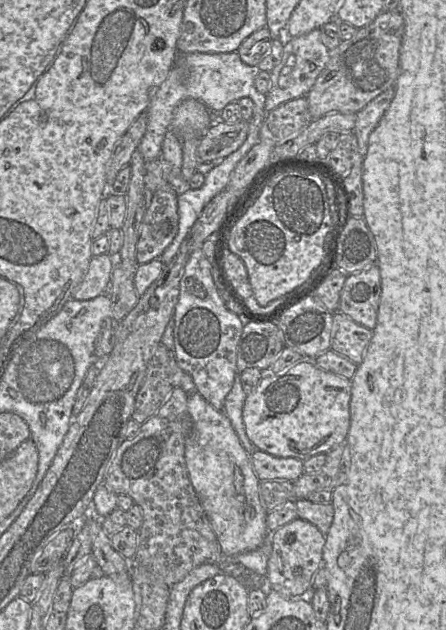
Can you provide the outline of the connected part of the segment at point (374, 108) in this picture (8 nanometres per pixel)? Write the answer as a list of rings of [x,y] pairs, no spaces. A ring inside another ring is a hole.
[[[390,87],[371,100],[356,115],[353,133],[357,137],[359,153],[364,157],[368,151],[368,139],[389,108],[395,96],[395,88]]]

